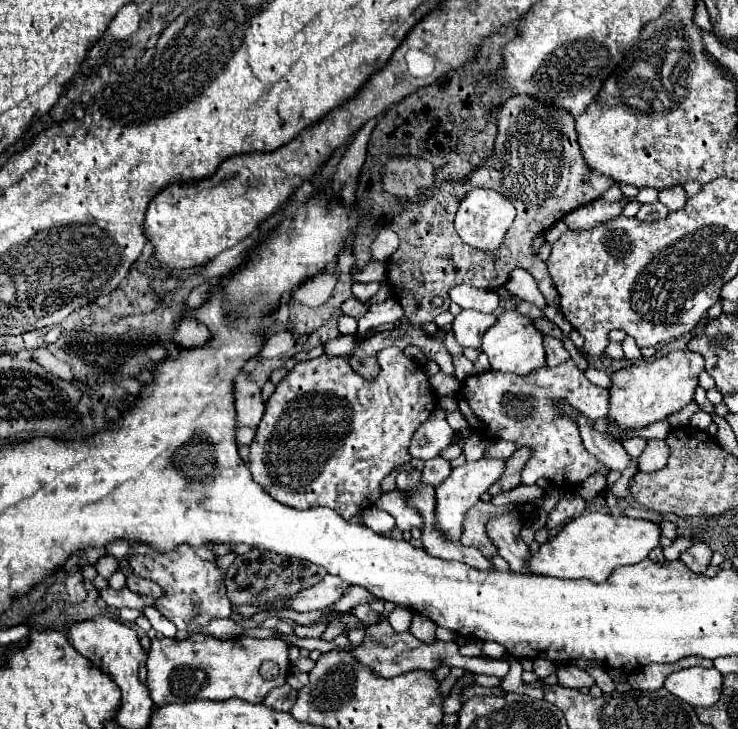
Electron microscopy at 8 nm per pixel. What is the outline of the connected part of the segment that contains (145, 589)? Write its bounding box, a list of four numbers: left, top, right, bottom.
[127,576,165,598]

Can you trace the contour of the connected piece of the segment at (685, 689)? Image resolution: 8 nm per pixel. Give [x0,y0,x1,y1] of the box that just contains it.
[665,668,721,706]

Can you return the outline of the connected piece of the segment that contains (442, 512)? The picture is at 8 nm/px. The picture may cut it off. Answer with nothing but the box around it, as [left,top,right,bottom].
[435,460,505,542]

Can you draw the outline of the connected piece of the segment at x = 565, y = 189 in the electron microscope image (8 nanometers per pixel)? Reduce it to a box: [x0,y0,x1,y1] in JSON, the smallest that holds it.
[383,96,615,330]

